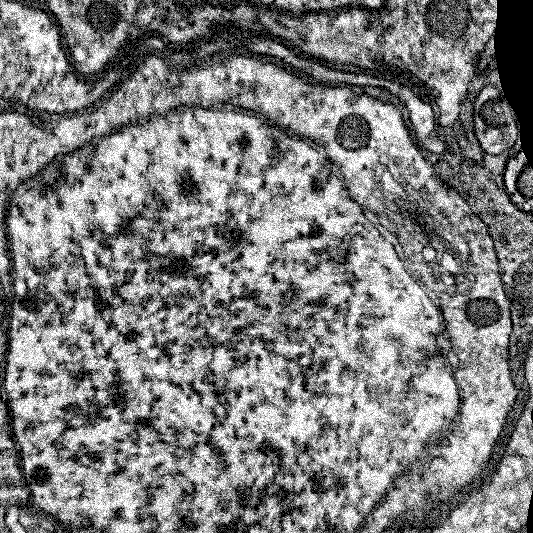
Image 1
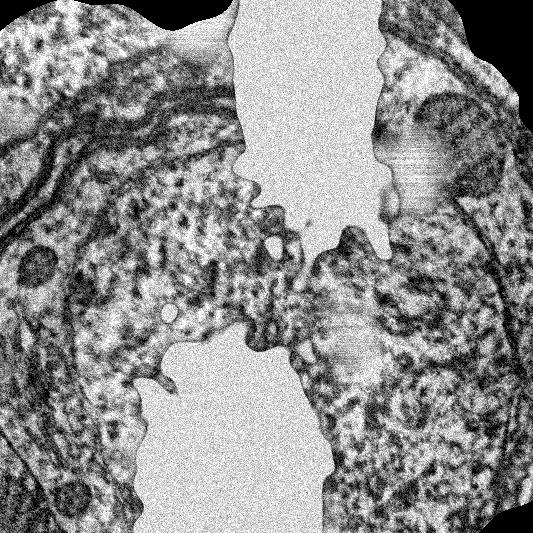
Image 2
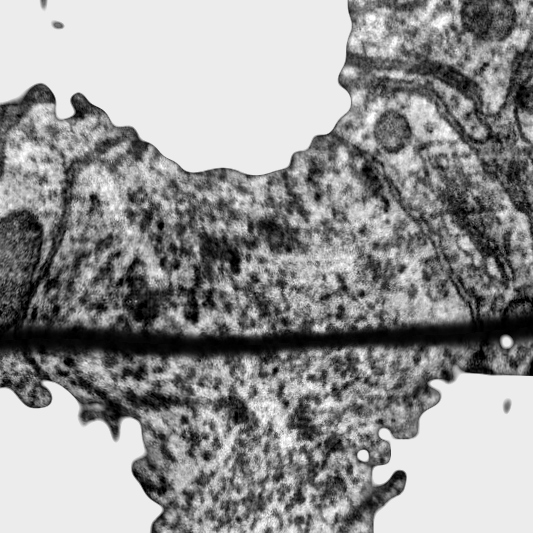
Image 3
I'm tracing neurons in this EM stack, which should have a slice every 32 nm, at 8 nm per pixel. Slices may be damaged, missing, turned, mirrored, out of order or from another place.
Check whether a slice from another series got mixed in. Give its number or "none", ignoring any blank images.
none

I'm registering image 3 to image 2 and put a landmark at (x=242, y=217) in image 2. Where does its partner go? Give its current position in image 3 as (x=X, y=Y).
(x=197, y=198)

